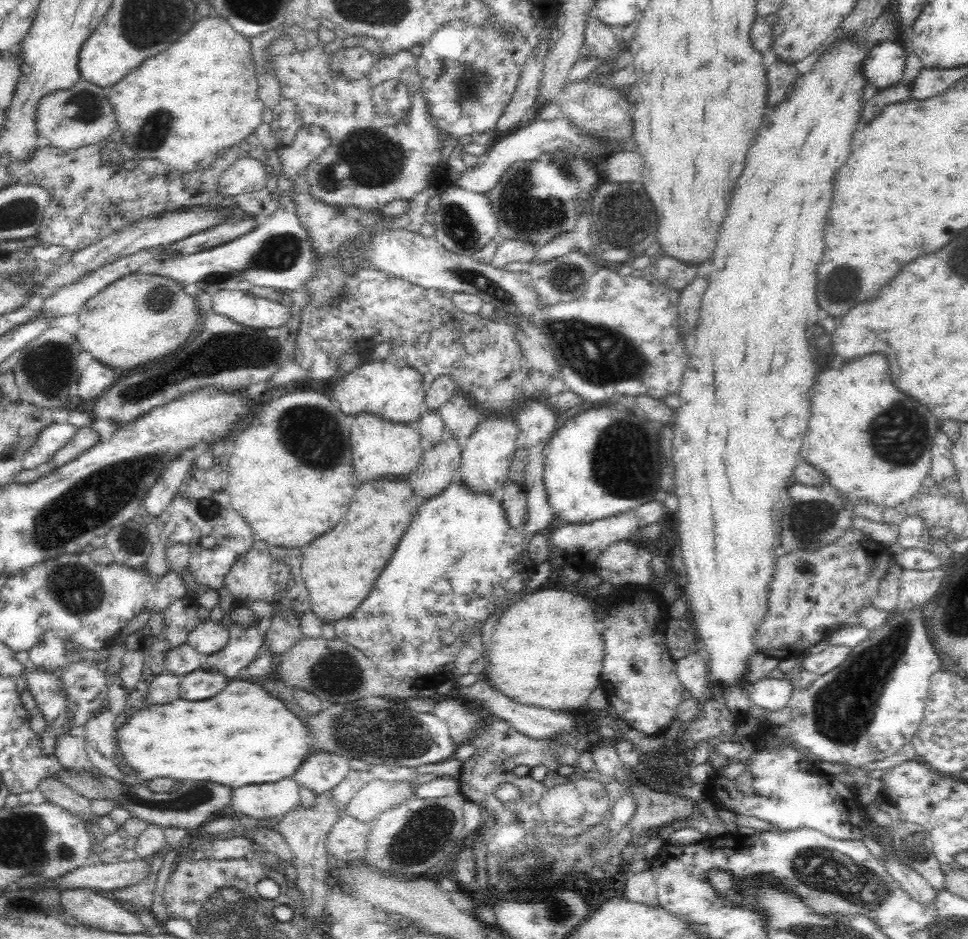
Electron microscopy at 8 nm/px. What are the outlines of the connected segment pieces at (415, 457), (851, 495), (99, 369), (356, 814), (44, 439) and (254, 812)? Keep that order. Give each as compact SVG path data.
M428 410L420 416L416 426L396 424L371 414L354 416L350 428L352 468L362 485L370 480L406 480L418 470L425 448L434 448L444 438L445 426L439 411Z
M864 356L864 358L860 358L860 360L854 360L854 362L850 362L848 366L844 366L842 370L832 370L832 366L830 365L830 370L826 370L826 372L822 372L818 378L816 378L816 382L814 382L814 386L812 386L812 402L809 408L809 418L808 418L808 428L806 436L804 436L802 450L800 450L800 456L802 456L802 460L804 460L804 463L809 464L812 466L812 468L815 468L816 470L819 470L823 477L825 478L825 483L830 485L836 492L838 492L844 499L849 501L849 503L856 507L860 502L864 501L864 504L876 504L876 506L881 506L884 508L894 508L894 506L898 506L898 504L902 504L904 500L908 500L908 498L911 498L923 487L923 482L926 480L926 477L929 476L929 472L931 469L931 462L932 462L932 453L931 453L931 446L933 438L938 434L940 431L940 422L936 422L936 418L922 406L922 404L916 404L914 400L910 400L908 396L904 396L904 394L900 394L892 384L890 384L890 376L888 376L888 364L886 364L886 360L882 358L882 356Z
M93 360L82 370L77 380L77 399L78 401L90 400L90 398L99 398L118 380L116 371L100 364L97 360Z
M374 779L356 791L345 804L344 812L360 822L368 822L378 814L394 808L412 796L413 785L408 780Z
M63 417L41 428L37 432L34 444L31 444L22 455L22 470L32 470L48 462L55 452L74 436L77 429Z
M284 777L268 784L249 784L231 789L228 806L238 815L262 819L269 825L298 804L296 782L290 777Z

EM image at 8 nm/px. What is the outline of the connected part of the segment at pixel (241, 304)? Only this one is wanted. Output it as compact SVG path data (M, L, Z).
M239 289L222 290L212 294L211 305L208 307L214 314L229 318L234 324L246 328L278 328L288 319L288 308L274 300L246 296Z

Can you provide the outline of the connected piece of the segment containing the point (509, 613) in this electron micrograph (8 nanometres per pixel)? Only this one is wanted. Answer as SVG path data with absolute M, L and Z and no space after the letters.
M534 590L525 596L518 597L518 602L511 602L507 605L508 610L498 618L498 624L492 624L496 628L489 628L487 632L487 651L484 661L487 663L487 669L483 675L495 688L496 691L504 696L514 700L514 703L531 705L537 708L552 708L552 710L568 710L568 708L580 708L586 706L586 700L590 694L600 686L602 674L602 660L604 660L604 639L603 632L599 627L597 614L592 608L590 602L586 602L580 596L574 596L564 590Z

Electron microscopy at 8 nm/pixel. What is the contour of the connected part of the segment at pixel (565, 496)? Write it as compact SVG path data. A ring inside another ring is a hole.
M631 407L620 410L588 410L568 422L560 422L546 446L543 483L555 516L555 525L590 524L636 509L660 498L658 426Z

